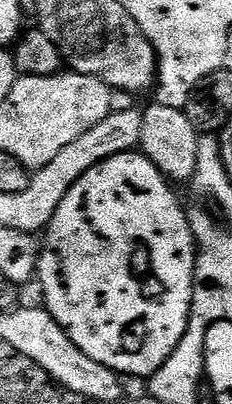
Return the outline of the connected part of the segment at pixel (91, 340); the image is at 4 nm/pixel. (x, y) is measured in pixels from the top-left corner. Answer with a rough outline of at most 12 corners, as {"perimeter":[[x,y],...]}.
{"perimeter":[[140,152],[91,167],[43,233],[44,308],[152,377],[199,249]]}

